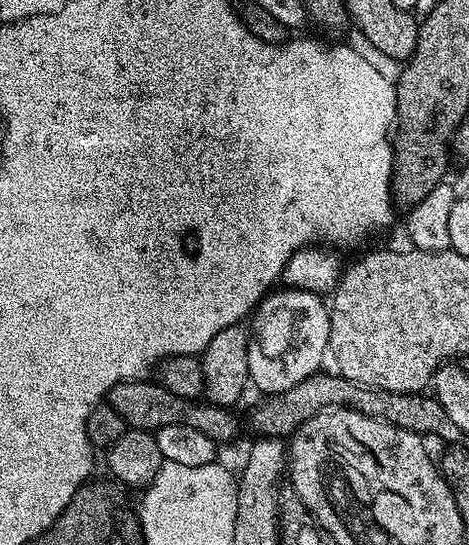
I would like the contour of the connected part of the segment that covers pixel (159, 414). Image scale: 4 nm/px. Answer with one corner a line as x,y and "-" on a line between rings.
152,378
131,380
114,386
108,391
106,402
124,419
128,428
141,428
144,432
155,433
156,429
162,426
181,424
194,426
194,430
202,430
206,438
223,442
234,439
236,431
240,428
232,408
221,408
219,404
178,398
178,394
170,394
170,390
166,390
163,384

